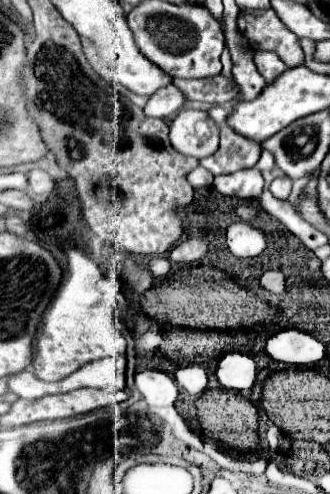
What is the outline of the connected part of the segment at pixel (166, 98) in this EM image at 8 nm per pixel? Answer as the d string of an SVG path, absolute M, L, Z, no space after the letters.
M167 85L165 89L159 89L157 93L151 95L149 103L145 105L145 115L149 117L157 117L157 119L165 119L171 113L181 111L181 107L185 107L187 99L185 95L181 95L181 91L177 91L177 87Z

